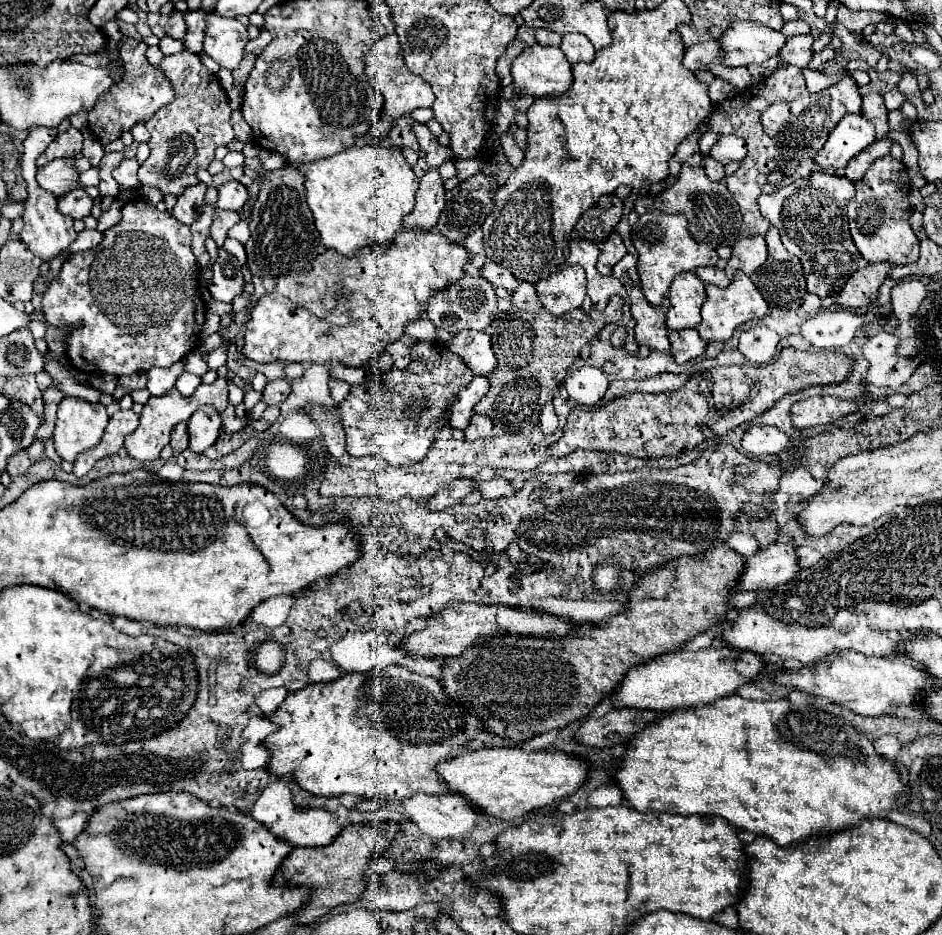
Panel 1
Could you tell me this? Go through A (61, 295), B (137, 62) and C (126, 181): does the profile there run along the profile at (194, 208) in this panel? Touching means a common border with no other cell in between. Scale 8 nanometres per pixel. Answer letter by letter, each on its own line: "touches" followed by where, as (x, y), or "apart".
A: touches (179, 220)
B: apart
C: apart

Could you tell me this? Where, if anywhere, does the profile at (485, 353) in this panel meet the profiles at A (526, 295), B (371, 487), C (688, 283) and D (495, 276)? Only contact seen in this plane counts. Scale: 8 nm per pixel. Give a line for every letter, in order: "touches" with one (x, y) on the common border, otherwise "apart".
A: apart
B: touches (459, 358)
C: apart
D: apart

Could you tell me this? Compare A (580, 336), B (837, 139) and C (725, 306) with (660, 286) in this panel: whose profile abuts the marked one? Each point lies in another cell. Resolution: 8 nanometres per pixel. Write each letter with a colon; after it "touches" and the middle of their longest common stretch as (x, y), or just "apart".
A: apart
B: apart
C: apart

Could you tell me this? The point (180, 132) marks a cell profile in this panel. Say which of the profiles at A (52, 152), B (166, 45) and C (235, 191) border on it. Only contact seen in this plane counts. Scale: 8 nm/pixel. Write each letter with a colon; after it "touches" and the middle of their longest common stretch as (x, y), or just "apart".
A: apart
B: touches (175, 53)
C: apart

